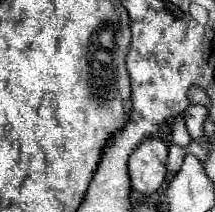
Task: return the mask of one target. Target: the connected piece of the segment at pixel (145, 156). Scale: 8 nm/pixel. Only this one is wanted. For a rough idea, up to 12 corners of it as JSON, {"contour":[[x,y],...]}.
{"contour":[[145,139],[129,157],[131,187],[143,195],[165,179],[167,145]]}

